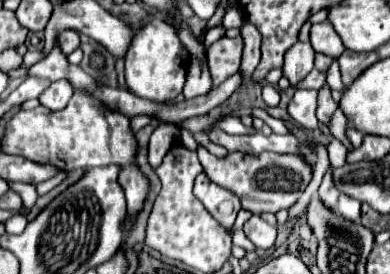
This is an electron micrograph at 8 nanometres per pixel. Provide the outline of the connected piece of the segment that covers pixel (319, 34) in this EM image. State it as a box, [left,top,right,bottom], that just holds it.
[310,21,344,59]

